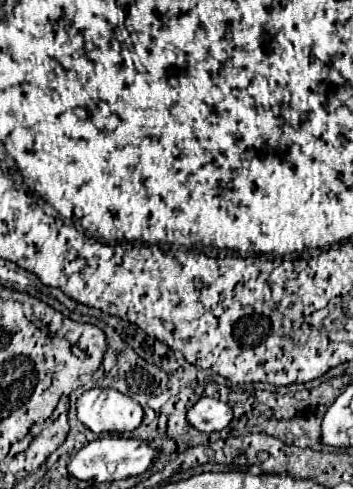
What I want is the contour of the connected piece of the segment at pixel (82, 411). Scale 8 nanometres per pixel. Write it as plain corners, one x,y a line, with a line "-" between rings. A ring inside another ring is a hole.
91,389
77,399
77,417
93,433
129,433
139,427
143,409
115,389

